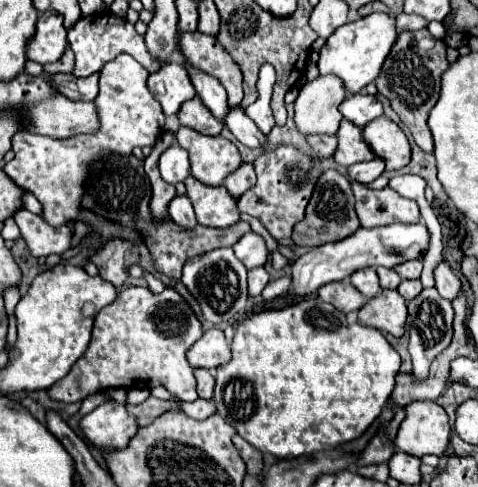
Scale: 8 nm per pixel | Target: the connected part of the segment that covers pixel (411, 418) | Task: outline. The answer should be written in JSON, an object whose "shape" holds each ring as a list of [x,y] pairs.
{"shape":[[[412,402],[404,408],[406,416],[400,424],[398,436],[396,436],[396,448],[412,454],[412,456],[426,456],[426,454],[436,454],[444,456],[448,444],[450,444],[450,424],[448,424],[448,414],[444,412],[442,406],[436,402]]]}

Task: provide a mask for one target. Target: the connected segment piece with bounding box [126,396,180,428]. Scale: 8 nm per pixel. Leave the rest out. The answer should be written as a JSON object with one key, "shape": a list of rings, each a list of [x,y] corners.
{"shape":[[[150,396],[148,400],[144,400],[142,404],[136,404],[136,406],[126,404],[126,410],[128,410],[128,414],[132,414],[136,418],[136,424],[142,428],[142,426],[148,426],[150,422],[154,422],[158,416],[168,412],[168,410],[180,412],[180,406],[176,402],[164,402],[164,400]]]}

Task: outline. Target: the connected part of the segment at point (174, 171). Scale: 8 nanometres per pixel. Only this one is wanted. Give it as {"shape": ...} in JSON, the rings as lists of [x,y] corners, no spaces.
{"shape":[[[176,142],[162,154],[162,158],[160,158],[160,174],[170,184],[184,182],[190,176],[188,152],[184,148],[180,148]]]}

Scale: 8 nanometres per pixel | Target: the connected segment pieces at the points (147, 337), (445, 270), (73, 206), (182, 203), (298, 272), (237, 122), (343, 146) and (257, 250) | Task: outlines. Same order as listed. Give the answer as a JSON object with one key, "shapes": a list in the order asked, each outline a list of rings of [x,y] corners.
{"shapes":[[[[126,288],[118,294],[118,298],[100,310],[94,318],[92,340],[84,356],[72,366],[72,370],[58,380],[54,386],[48,388],[48,396],[58,402],[80,402],[90,394],[108,390],[108,388],[156,388],[164,386],[168,392],[178,396],[184,402],[194,402],[196,394],[196,378],[194,368],[186,360],[186,352],[190,346],[202,336],[202,326],[194,316],[192,308],[182,300],[182,296],[166,288],[160,294],[152,294],[148,288]]],[[[442,262],[434,270],[434,276],[436,276],[436,290],[438,290],[438,294],[452,302],[452,298],[456,298],[456,294],[460,294],[460,280],[458,280],[458,276],[450,270],[450,266],[446,262]]],[[[120,54],[116,60],[104,64],[100,70],[100,94],[94,100],[100,114],[100,128],[96,134],[78,134],[66,140],[54,140],[32,132],[18,132],[12,140],[14,158],[6,162],[4,172],[24,190],[30,190],[44,206],[42,218],[50,226],[70,222],[80,212],[80,198],[84,192],[84,178],[88,166],[106,152],[132,154],[134,146],[154,146],[164,130],[164,112],[160,102],[146,86],[148,70],[132,56]]],[[[174,196],[170,206],[168,206],[168,212],[170,212],[170,218],[184,226],[184,228],[194,228],[198,222],[196,222],[196,216],[194,216],[194,208],[192,208],[192,202],[188,196]]],[[[424,222],[392,224],[382,228],[370,228],[370,230],[360,228],[356,230],[356,234],[344,240],[312,248],[304,256],[300,256],[292,266],[292,288],[298,296],[310,296],[320,286],[336,280],[344,280],[360,268],[368,268],[368,266],[394,268],[396,264],[406,260],[420,260],[428,252],[428,246],[430,246],[430,232]]],[[[242,106],[228,108],[228,118],[224,120],[224,124],[242,144],[250,148],[258,148],[266,142],[266,136],[260,134],[260,130],[256,130],[256,124],[244,114]]],[[[342,120],[338,130],[338,150],[334,154],[334,160],[340,166],[352,166],[358,162],[368,162],[372,158],[376,158],[376,154],[364,142],[362,128],[352,124],[350,120]]],[[[248,232],[244,234],[236,246],[234,246],[236,258],[250,270],[256,266],[264,266],[268,260],[268,248],[262,236],[258,236],[256,232]]]]}

